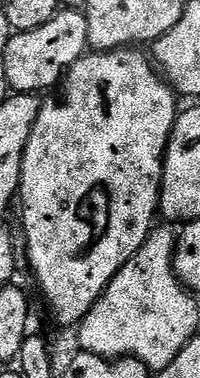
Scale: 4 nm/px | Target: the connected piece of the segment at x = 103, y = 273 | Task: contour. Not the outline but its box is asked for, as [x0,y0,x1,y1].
[18,47,178,326]

